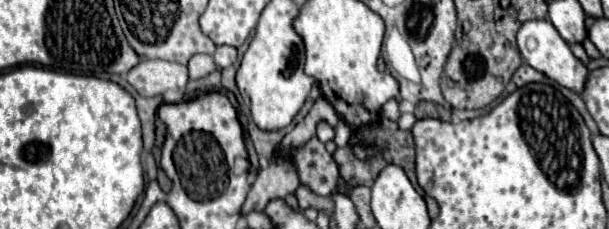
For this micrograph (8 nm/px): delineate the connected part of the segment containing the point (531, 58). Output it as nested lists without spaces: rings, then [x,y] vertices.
[[[546,19],[526,21],[518,31],[518,49],[520,49],[520,55],[522,55],[524,63],[528,63],[536,71],[544,73],[548,79],[560,83],[562,87],[582,95],[586,79],[588,79],[588,69],[572,55],[570,45],[558,35],[556,27],[550,21],[546,21]]]

